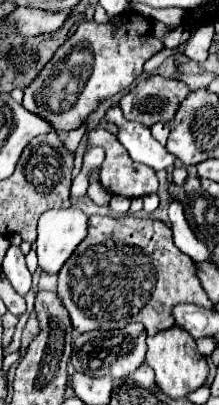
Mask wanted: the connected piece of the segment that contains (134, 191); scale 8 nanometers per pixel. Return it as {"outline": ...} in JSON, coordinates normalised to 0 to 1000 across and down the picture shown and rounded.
{"outline":[[[466,314],[406,323],[393,356],[466,360],[479,390],[457,410],[457,444],[466,459],[502,479],[575,484],[575,489],[648,489],[721,469],[721,440],[694,415],[658,405],[621,405],[575,365]]]}

